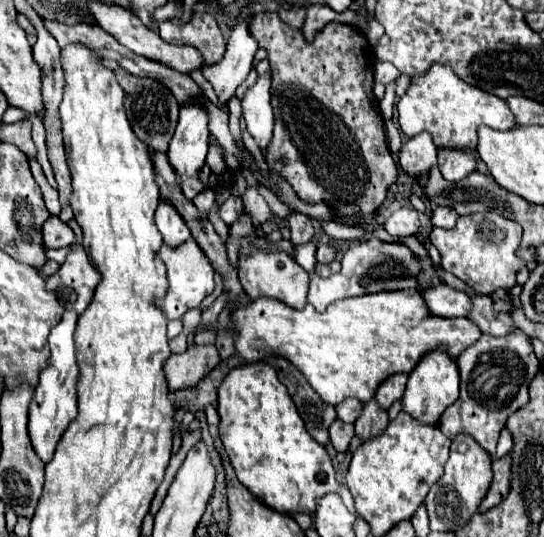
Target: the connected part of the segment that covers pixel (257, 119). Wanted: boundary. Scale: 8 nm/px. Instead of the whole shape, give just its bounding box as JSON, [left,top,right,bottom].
[241,73,273,155]

